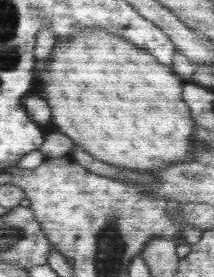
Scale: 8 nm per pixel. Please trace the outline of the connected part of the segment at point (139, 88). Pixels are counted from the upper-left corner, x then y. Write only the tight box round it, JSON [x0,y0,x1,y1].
[38,28,195,173]

